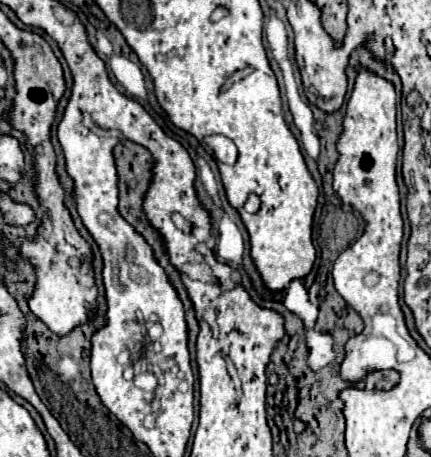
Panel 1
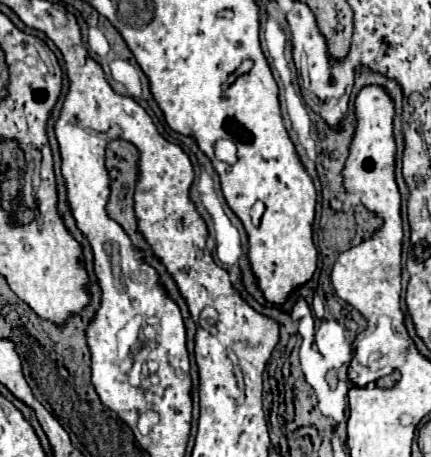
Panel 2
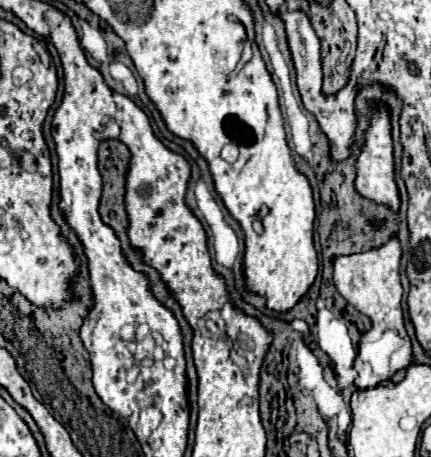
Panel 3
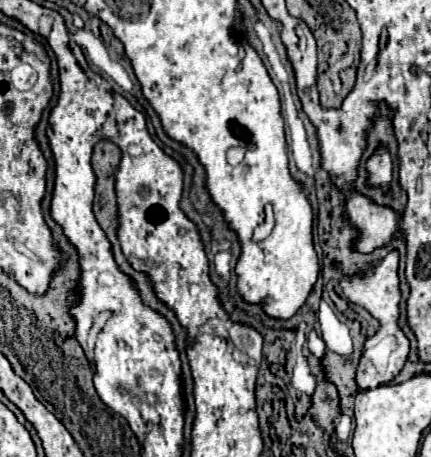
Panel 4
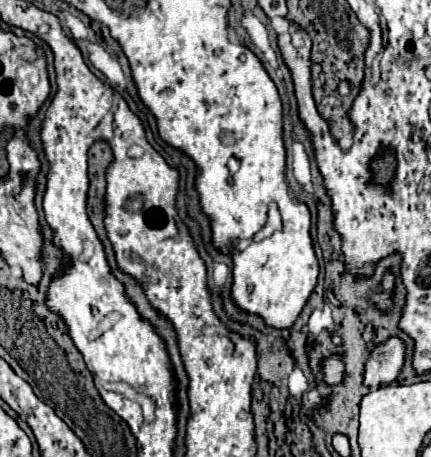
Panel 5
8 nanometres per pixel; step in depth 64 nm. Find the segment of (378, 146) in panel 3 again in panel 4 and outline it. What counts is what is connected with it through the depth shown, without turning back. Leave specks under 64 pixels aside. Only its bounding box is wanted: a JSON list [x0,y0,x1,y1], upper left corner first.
[368,148,392,188]

